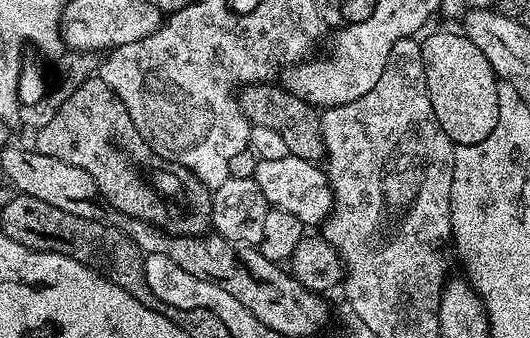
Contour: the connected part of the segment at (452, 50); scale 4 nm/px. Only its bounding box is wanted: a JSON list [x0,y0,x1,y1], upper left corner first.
[421,31,499,146]

